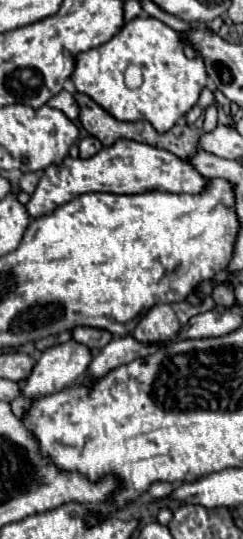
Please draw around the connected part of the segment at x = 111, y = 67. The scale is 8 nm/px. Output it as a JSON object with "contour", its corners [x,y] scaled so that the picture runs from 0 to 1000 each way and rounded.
{"contour":[[[556,32],[531,43],[514,43],[506,54],[457,76],[325,98],[309,106],[309,132],[292,139],[292,150],[309,154],[309,165],[325,173],[366,176],[473,221],[490,224],[605,221],[646,243],[695,243],[737,224],[737,217],[761,213],[819,187],[819,173],[852,158],[852,132],[827,106],[778,109],[761,102],[753,61],[712,58],[704,50],[687,50],[679,43],[630,32]]]}

